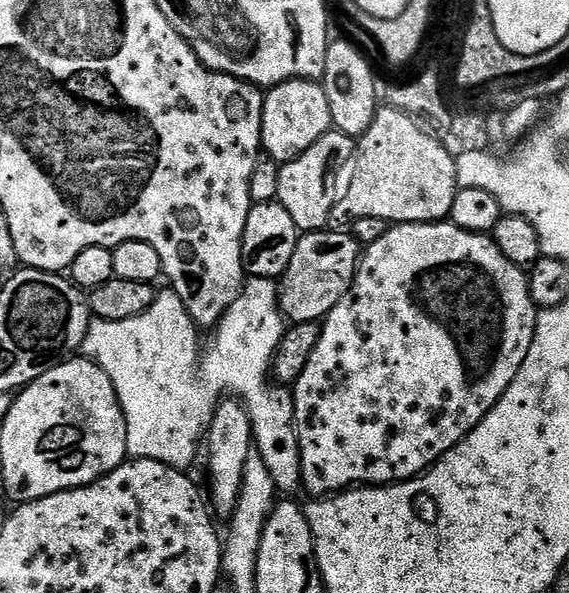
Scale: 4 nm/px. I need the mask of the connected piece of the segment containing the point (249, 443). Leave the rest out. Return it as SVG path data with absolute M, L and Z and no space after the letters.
M233 398L219 400L218 409L214 411L214 417L210 423L210 429L206 431L204 437L204 452L207 452L206 468L210 471L208 500L213 511L219 517L222 515L223 518L229 518L236 510L237 499L240 496L244 462L253 448L254 431L252 430L252 422L246 413L245 404Z

